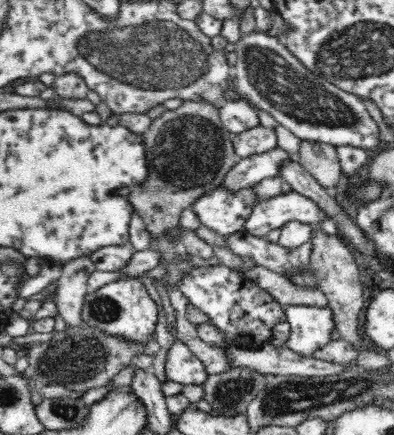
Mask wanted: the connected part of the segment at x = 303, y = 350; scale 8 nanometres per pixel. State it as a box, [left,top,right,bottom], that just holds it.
[284,305,335,358]

